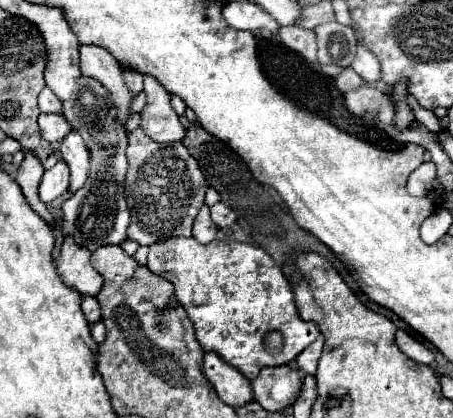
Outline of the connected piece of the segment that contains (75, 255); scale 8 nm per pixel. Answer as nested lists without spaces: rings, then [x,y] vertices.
[[[65,239],[61,247],[61,255],[55,261],[55,267],[65,285],[79,291],[81,295],[95,297],[97,291],[101,291],[103,287],[103,279],[89,263],[89,257],[91,257],[89,251],[73,243],[73,239]]]

